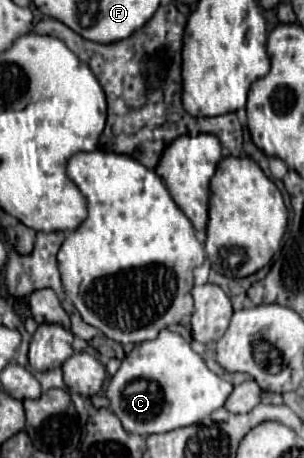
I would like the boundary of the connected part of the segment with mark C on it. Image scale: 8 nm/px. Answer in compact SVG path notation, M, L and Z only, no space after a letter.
M161 330L155 340L137 344L125 356L107 386L107 398L127 432L149 436L201 422L225 404L231 390L233 384L213 374L179 334Z

